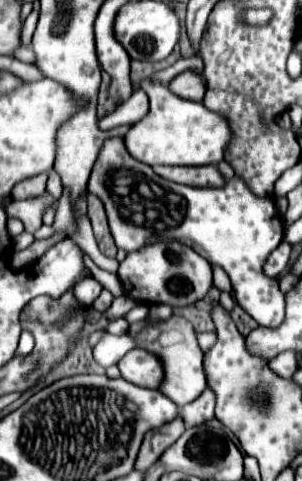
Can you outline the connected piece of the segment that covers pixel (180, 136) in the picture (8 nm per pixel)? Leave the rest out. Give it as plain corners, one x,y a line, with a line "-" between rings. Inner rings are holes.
148,80
150,112
138,120
124,138
124,146
132,158
148,166
206,166
224,160
230,128
222,116
210,112
202,102
182,100
168,90
166,84

